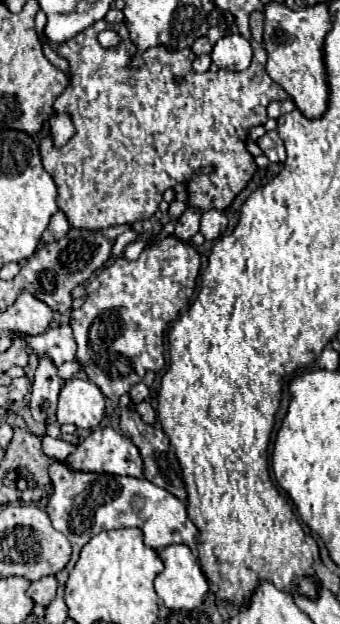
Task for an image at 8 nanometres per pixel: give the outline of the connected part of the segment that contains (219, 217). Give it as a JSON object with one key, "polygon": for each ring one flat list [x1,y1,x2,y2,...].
{"polygon":[[208,210,202,214,202,220,200,220,200,232,204,234,206,240,216,240,222,236,222,232,226,230,228,226,228,220,224,216,224,212,220,210]]}

